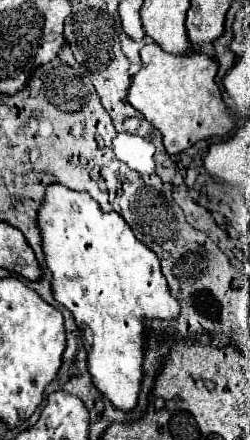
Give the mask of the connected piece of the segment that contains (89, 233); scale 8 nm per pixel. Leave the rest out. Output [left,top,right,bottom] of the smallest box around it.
[39,183,181,413]

